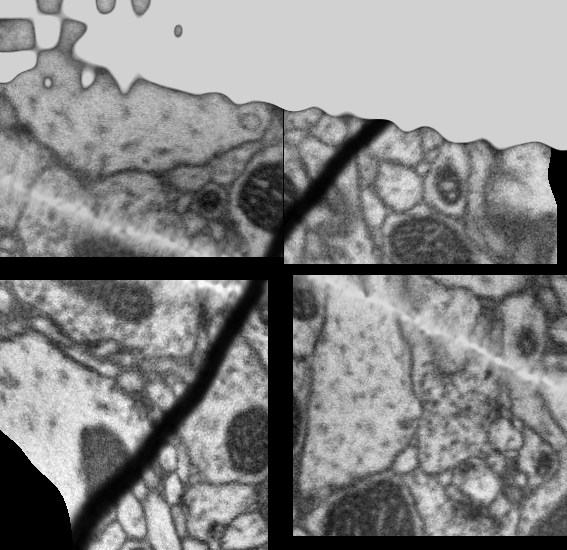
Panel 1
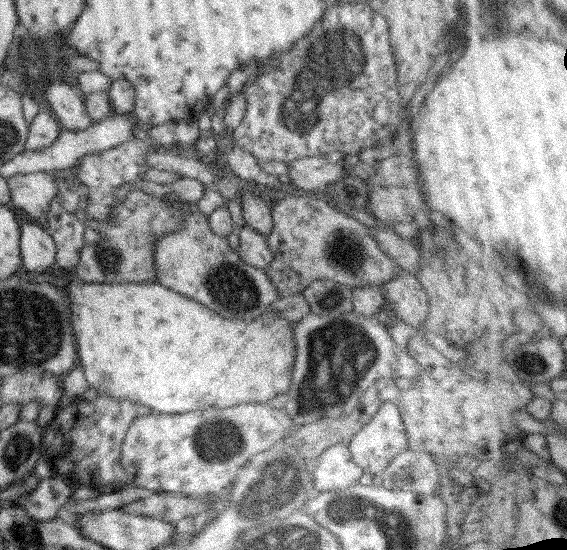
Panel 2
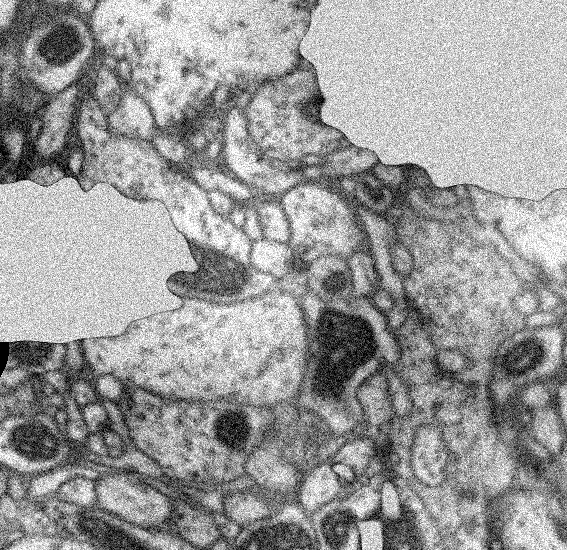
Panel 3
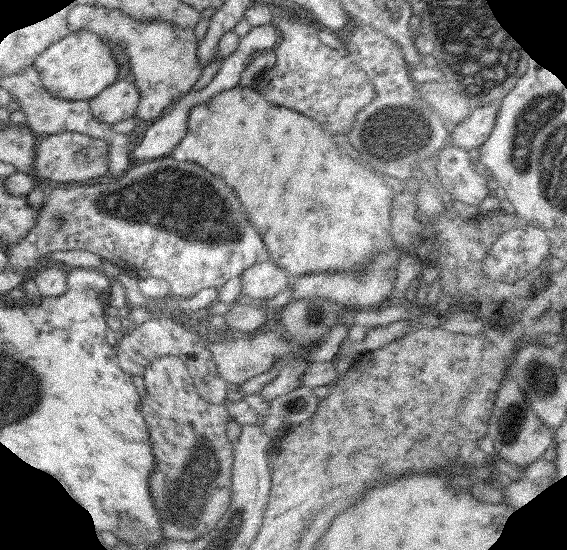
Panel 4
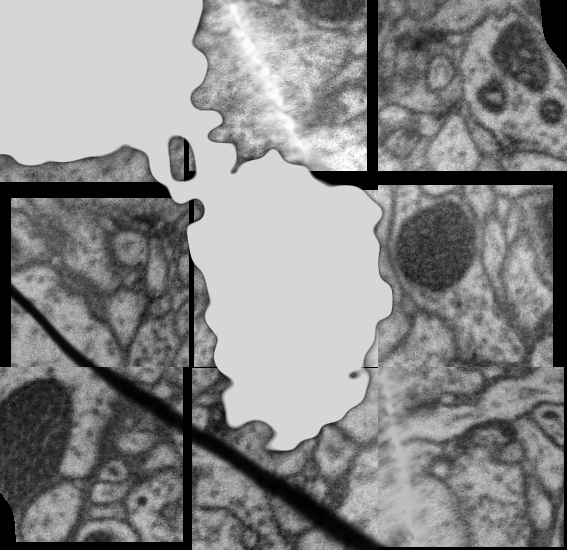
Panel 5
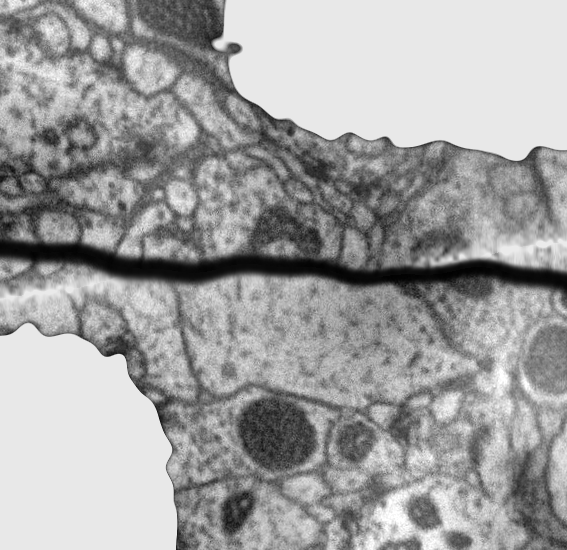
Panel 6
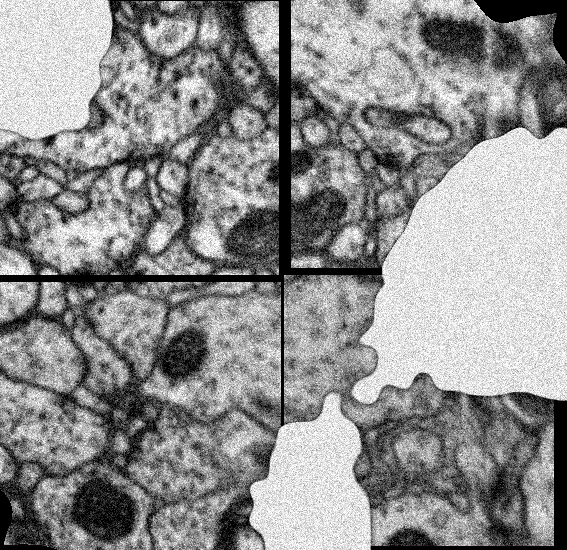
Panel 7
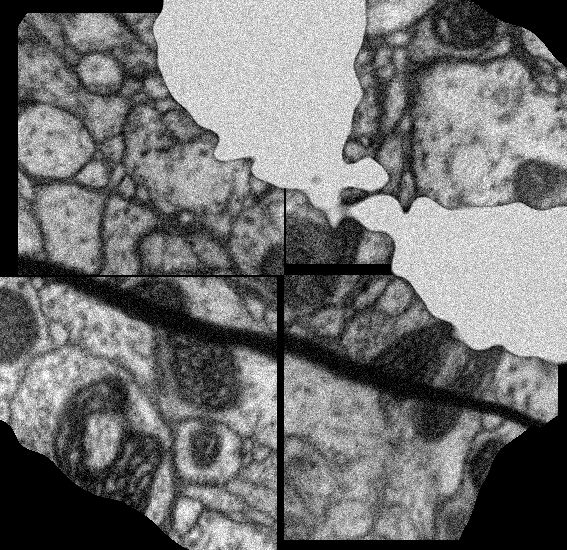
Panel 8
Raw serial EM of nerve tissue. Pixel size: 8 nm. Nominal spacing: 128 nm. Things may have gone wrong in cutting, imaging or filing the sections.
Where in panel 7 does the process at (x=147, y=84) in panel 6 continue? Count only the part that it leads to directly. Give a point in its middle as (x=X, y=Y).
(x=166, y=37)

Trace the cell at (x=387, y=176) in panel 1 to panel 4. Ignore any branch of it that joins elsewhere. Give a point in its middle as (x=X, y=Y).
(x=471, y=132)

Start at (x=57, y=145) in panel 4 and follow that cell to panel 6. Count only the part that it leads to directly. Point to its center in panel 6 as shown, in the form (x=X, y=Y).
(x=56, y=232)

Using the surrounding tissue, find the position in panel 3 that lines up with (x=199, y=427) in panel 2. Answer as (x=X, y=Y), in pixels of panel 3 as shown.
(x=212, y=420)

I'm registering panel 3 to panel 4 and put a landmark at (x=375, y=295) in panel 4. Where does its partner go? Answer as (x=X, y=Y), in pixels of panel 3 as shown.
(x=370, y=322)

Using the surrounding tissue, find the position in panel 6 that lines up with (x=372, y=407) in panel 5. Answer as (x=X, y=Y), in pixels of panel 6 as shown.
(x=167, y=301)

